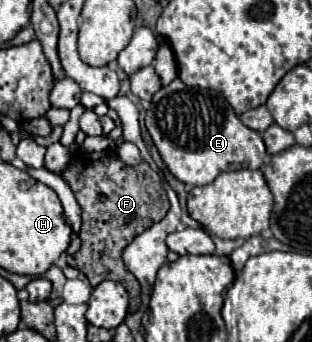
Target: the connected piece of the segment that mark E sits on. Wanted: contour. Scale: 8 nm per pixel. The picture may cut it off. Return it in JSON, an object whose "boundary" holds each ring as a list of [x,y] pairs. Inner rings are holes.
{"boundary":[[[180,79],[162,87],[146,111],[146,129],[170,173],[186,185],[208,185],[222,169],[260,169],[264,141],[258,131],[242,125],[230,103],[212,89],[188,87]]]}

